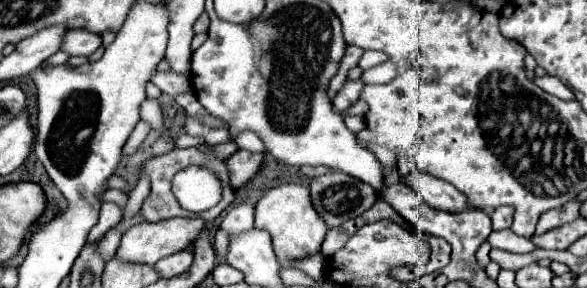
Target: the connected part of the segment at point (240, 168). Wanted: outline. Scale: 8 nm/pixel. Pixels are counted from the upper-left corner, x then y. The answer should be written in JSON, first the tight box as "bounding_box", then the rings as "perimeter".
{"bounding_box":[228,149,264,187],"perimeter":[[[238,149],[230,159],[228,159],[228,167],[230,167],[230,181],[232,187],[244,187],[248,181],[252,181],[260,169],[264,165],[264,155],[262,153],[250,153],[244,149]]]}

